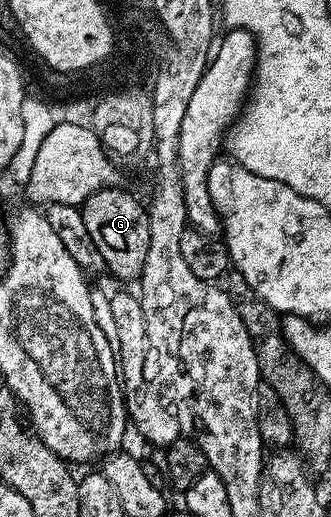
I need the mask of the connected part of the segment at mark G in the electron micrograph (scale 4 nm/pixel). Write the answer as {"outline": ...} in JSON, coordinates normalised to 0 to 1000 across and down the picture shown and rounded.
{"outline":[[[323,364],[266,379],[242,404],[251,426],[290,480],[314,499],[320,522],[344,528],[369,545],[426,540],[435,503],[447,495],[444,400],[429,398],[381,368]]]}

